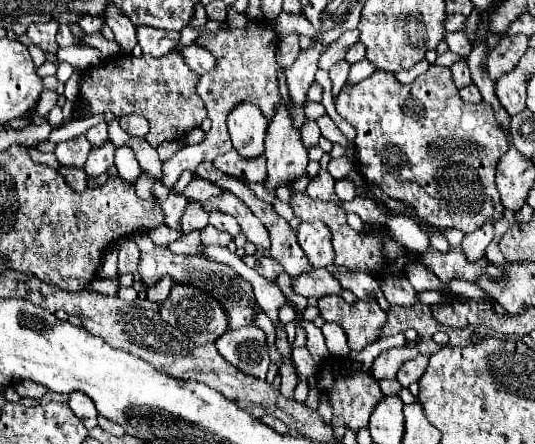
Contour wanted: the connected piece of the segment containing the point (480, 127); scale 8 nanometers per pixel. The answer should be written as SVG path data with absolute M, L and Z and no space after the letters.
M431 65L413 83L399 83L393 73L375 71L371 77L349 87L345 85L335 99L337 113L349 121L357 133L357 167L367 185L379 187L387 197L415 209L417 217L441 231L459 229L465 235L485 225L485 221L499 221L503 217L501 197L495 185L495 167L503 153L507 153L507 131L497 125L493 107L485 101L473 105L459 97L453 85L449 67Z

